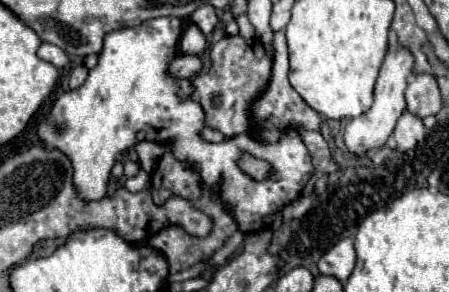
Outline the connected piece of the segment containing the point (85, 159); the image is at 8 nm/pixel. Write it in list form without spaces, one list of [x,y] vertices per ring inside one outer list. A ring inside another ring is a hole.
[[[157,17],[143,21],[137,27],[117,29],[105,35],[103,49],[99,53],[97,65],[89,71],[85,83],[61,95],[55,103],[51,113],[45,121],[39,123],[37,135],[47,149],[61,149],[73,163],[73,181],[77,185],[77,193],[87,201],[99,201],[107,195],[107,181],[111,175],[111,167],[117,159],[125,157],[125,151],[137,143],[137,135],[155,123],[155,119],[177,119],[177,121],[191,121],[201,123],[201,105],[195,101],[185,101],[189,97],[189,81],[177,81],[167,75],[169,63],[175,59],[177,41],[181,37],[181,19],[177,17]]]

